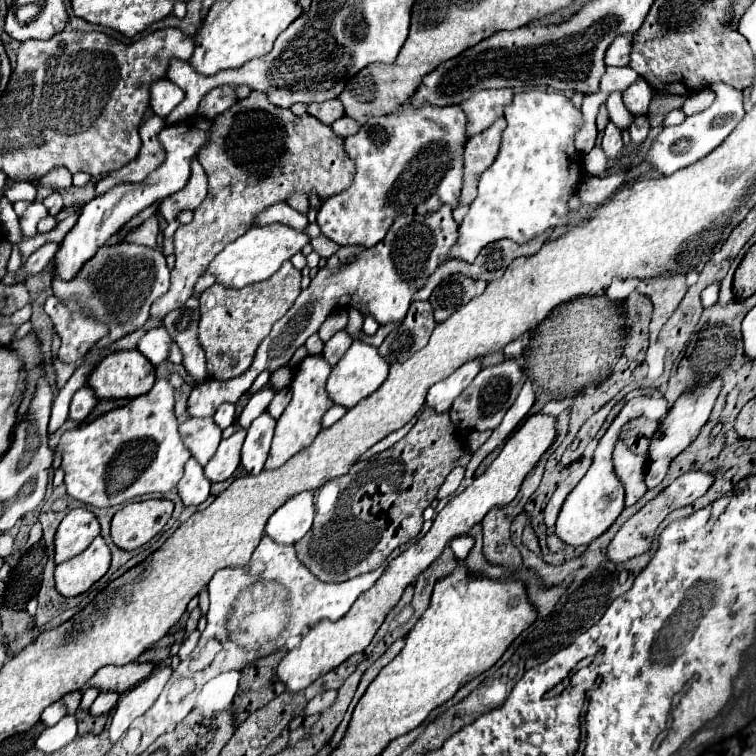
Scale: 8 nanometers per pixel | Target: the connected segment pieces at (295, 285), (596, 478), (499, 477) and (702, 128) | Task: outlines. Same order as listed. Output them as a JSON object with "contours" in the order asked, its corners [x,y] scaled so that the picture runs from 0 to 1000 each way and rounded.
{"contours":[[[[378,345],[357,369],[333,374],[331,380],[307,382],[280,377],[265,390],[265,454],[272,464],[272,491],[280,501],[310,501],[331,485],[347,448],[357,443],[362,427],[378,417],[397,388],[399,364]]],[[[841,525],[833,528],[823,544],[815,549],[799,578],[794,581],[788,597],[786,597],[786,610],[778,620],[778,626],[767,634],[767,639],[757,647],[757,652],[749,657],[741,681],[735,687],[735,708],[749,718],[749,721],[778,721],[788,710],[794,710],[820,681],[825,673],[825,647],[823,639],[817,636],[812,618],[810,618],[810,597],[817,583],[817,570],[823,567],[825,560],[831,560],[836,552],[847,552],[852,546],[852,528],[854,525]]],[[[709,546],[709,549],[698,552],[693,557],[693,562],[683,573],[677,573],[677,578],[669,583],[664,599],[651,610],[651,615],[635,631],[630,631],[624,636],[624,642],[619,642],[608,655],[595,660],[595,665],[577,681],[569,702],[553,718],[542,721],[532,734],[526,734],[511,750],[511,755],[495,771],[495,776],[489,776],[489,782],[481,782],[452,819],[447,819],[447,821],[429,819],[429,821],[418,824],[399,843],[397,853],[376,866],[376,872],[368,880],[368,896],[378,906],[378,911],[386,917],[394,917],[394,914],[405,911],[413,901],[418,901],[423,893],[431,893],[434,888],[447,882],[463,866],[481,861],[489,853],[497,835],[503,832],[503,827],[508,824],[511,813],[529,795],[534,779],[540,774],[545,774],[548,766],[587,729],[587,724],[601,713],[601,708],[603,710],[616,708],[630,692],[635,692],[640,687],[640,681],[651,671],[656,671],[656,668],[667,671],[683,657],[696,626],[704,618],[709,618],[709,612],[714,610],[720,597],[733,586],[733,581],[735,581],[735,554],[730,549]]],[[[943,110],[937,115],[947,124],[947,134],[942,136],[942,142],[937,142],[934,147],[929,147],[923,152],[907,155],[907,160],[902,165],[878,168],[878,173],[870,179],[862,197],[857,200],[857,205],[860,205],[857,213],[876,231],[889,231],[892,226],[910,221],[910,218],[926,213],[929,208],[934,208],[937,202],[942,202],[981,160],[981,155],[987,149],[984,139],[981,139],[981,123],[974,118],[966,118],[955,110]]]]}

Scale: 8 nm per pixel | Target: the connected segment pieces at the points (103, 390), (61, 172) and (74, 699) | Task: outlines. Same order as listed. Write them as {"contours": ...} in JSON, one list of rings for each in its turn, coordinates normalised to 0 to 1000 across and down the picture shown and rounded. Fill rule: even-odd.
{"contours":[[[[156,464],[132,478],[116,509],[127,517],[130,528],[159,528],[193,520],[204,501],[206,488],[185,464]]],[[[74,221],[61,234],[56,234],[53,242],[58,247],[69,247],[69,250],[90,250],[95,245],[95,229],[85,221]]],[[[95,914],[95,917],[90,917],[90,919],[82,922],[82,927],[87,930],[93,946],[101,943],[101,938],[103,938],[103,933],[106,933],[106,925],[108,925],[108,917],[106,917],[106,914]]]]}

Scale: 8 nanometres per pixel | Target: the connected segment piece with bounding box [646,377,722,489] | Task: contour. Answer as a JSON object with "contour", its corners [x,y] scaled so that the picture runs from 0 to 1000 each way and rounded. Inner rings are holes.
{"contour":[[[955,499],[929,509],[929,512],[913,512],[913,517],[907,517],[907,522],[899,522],[897,530],[892,533],[889,541],[884,541],[881,554],[873,560],[873,567],[862,575],[860,581],[860,597],[857,597],[857,615],[854,615],[854,626],[857,626],[857,647],[868,644],[876,639],[876,634],[884,626],[884,618],[889,612],[889,607],[894,607],[926,573],[926,567],[934,562],[942,538],[947,533],[947,525],[952,522],[952,512],[955,512]]]}

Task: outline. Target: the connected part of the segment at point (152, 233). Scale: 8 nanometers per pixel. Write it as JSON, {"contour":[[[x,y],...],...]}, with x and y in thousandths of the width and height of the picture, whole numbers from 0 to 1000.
{"contour":[[[201,284],[196,292],[190,292],[183,303],[177,303],[172,308],[169,319],[206,329],[206,313],[209,313],[209,308],[212,308],[212,295],[209,295],[209,287]]]}

